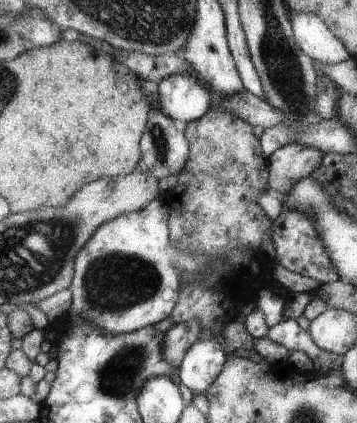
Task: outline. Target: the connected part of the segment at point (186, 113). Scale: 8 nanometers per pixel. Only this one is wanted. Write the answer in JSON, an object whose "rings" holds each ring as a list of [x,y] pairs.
{"rings":[[[188,72],[164,78],[157,93],[159,111],[181,126],[198,121],[212,106],[211,91]]]}

